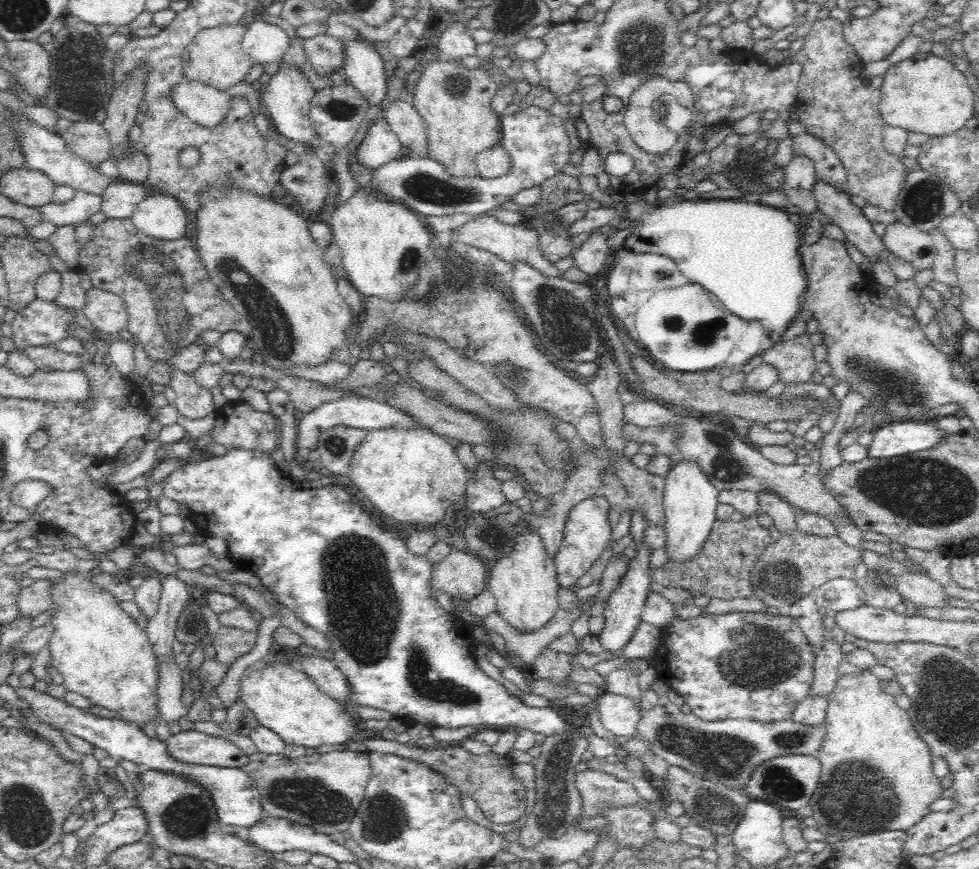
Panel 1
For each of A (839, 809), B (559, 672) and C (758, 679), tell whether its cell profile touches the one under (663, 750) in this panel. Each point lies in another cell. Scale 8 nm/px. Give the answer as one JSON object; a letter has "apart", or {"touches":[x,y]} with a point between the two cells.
{"A":{"touches":[822,739]},"B":"apart","C":{"touches":[738,718]}}

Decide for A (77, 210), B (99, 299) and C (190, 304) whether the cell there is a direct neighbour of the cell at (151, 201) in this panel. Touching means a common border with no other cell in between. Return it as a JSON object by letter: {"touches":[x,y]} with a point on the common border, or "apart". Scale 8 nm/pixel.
{"A":"apart","B":"apart","C":{"touches":[150,235]}}

